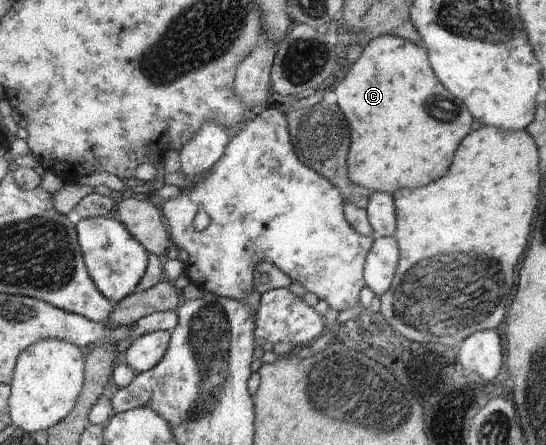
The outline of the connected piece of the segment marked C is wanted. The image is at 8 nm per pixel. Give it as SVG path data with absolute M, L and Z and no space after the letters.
M397 36L370 40L360 57L331 90L324 92L328 105L337 104L351 128L346 159L348 179L372 192L394 194L398 189L418 189L448 173L462 139L472 132L473 118L468 107L451 95L436 79L427 51Z

